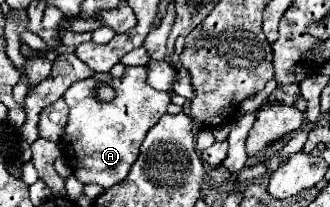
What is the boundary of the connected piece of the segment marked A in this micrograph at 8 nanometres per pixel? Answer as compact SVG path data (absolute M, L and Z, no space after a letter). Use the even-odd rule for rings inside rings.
M128 66L120 78L112 78L110 74L94 74L92 78L72 84L64 92L64 100L70 108L70 114L66 132L60 140L62 156L68 158L68 162L74 166L74 176L82 184L110 188L128 176L132 164L138 158L138 148L146 132L166 114L170 94L158 92L146 84L144 66ZM98 82L108 82L116 90L116 98L112 102L100 104L94 100L94 86Z

